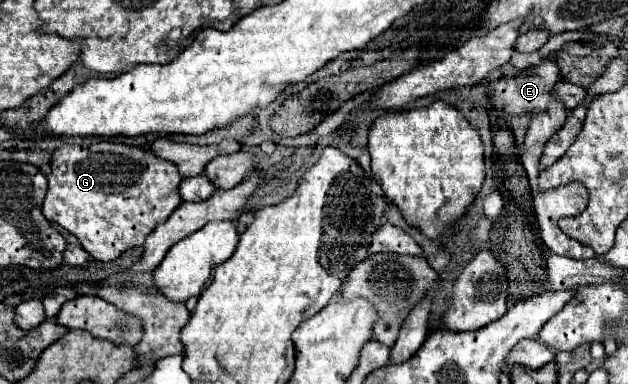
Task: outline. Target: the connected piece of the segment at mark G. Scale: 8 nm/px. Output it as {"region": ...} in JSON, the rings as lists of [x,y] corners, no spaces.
{"region":[[[93,142],[93,144],[63,144],[55,150],[51,160],[51,174],[47,176],[49,190],[43,200],[43,214],[49,222],[57,222],[61,228],[75,234],[81,246],[101,262],[117,260],[125,250],[143,246],[145,238],[183,202],[179,196],[181,174],[173,162],[165,162],[143,148],[133,148],[117,142]]]}

